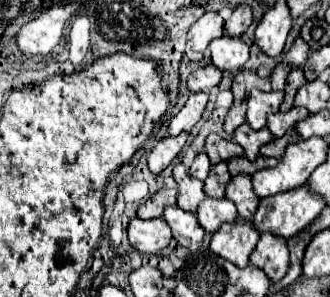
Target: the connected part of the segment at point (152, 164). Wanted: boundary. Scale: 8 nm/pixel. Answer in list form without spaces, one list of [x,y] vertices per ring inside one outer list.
[[[182,132],[180,136],[172,138],[172,136],[166,136],[162,138],[150,152],[148,156],[148,168],[154,172],[154,174],[160,174],[168,164],[172,164],[172,160],[178,156],[178,152],[184,148],[186,144],[186,138],[188,134]]]

